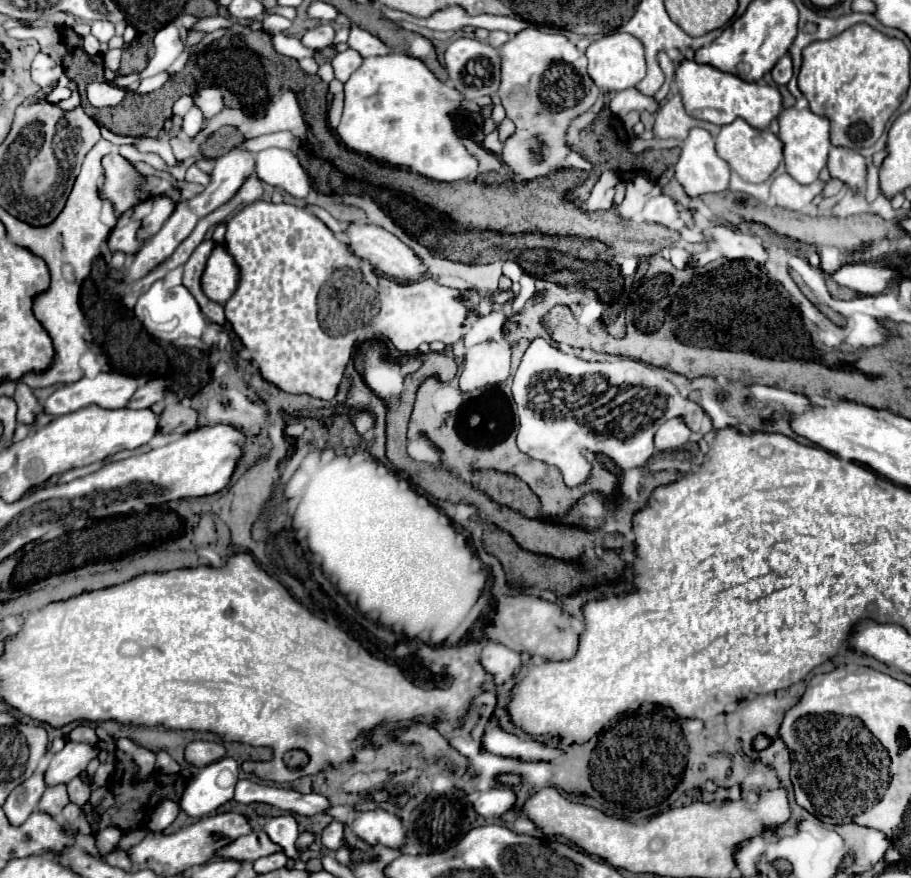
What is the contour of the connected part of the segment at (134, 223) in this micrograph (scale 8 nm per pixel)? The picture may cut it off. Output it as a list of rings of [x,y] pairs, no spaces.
[[[129,220],[125,222],[121,228],[117,226],[113,232],[111,232],[111,238],[109,238],[109,248],[111,252],[125,252],[125,254],[135,254],[141,250],[143,242],[137,238],[137,232],[141,228],[141,220]]]

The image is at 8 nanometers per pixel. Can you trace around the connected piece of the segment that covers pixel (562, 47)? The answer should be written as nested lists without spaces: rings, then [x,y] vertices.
[[[527,28],[515,34],[507,44],[501,46],[501,88],[499,96],[507,110],[507,118],[513,120],[515,132],[507,138],[503,148],[503,162],[511,168],[511,172],[519,174],[525,182],[549,176],[553,172],[559,172],[565,166],[565,160],[571,152],[571,146],[567,146],[567,128],[575,118],[591,110],[595,100],[599,98],[599,88],[591,82],[587,74],[587,58],[581,50],[577,50],[575,44],[571,44],[561,34],[545,34],[537,28]]]

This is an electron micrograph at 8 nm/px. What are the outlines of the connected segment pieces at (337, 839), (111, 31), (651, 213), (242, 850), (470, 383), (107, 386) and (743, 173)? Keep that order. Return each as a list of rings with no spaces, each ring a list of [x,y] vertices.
[[[343,822],[329,824],[321,834],[321,842],[329,850],[339,850],[345,844],[345,824]]]
[[[99,20],[99,22],[91,22],[91,34],[99,40],[99,42],[109,42],[115,36],[115,26],[111,22]]]
[[[657,198],[657,200],[651,200],[645,208],[645,216],[649,222],[661,222],[661,224],[671,224],[677,220],[679,216],[679,210],[677,206],[673,204],[673,200],[669,198]]]
[[[253,830],[251,834],[233,840],[229,846],[219,848],[215,852],[215,856],[217,858],[233,858],[233,860],[255,862],[257,858],[267,856],[271,852],[281,852],[281,848],[277,844],[273,844],[263,830]]]
[[[484,341],[465,353],[459,384],[463,392],[505,382],[511,370],[511,346],[507,342]]]
[[[99,372],[95,378],[81,378],[73,384],[65,384],[59,390],[55,390],[47,400],[45,400],[45,412],[53,414],[53,416],[61,416],[61,414],[69,414],[69,412],[77,412],[85,406],[97,404],[103,408],[125,408],[127,402],[131,400],[131,396],[135,394],[139,386],[139,376],[131,376],[131,374],[123,374],[123,372]]]
[[[741,118],[721,126],[721,132],[713,138],[715,138],[715,152],[717,142],[717,154],[731,166],[731,170],[735,170],[747,182],[765,182],[775,172],[783,156],[783,144],[775,134],[771,134],[771,130],[757,130]]]

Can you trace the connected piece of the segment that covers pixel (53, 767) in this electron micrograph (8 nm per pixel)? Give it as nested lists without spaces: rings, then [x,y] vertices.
[[[113,738],[109,740],[97,740],[93,744],[89,742],[71,742],[67,740],[65,748],[55,754],[55,758],[49,762],[45,770],[45,782],[47,786],[53,784],[67,784],[75,776],[79,776],[91,760],[99,756],[99,752],[113,752],[117,748],[117,742]]]

